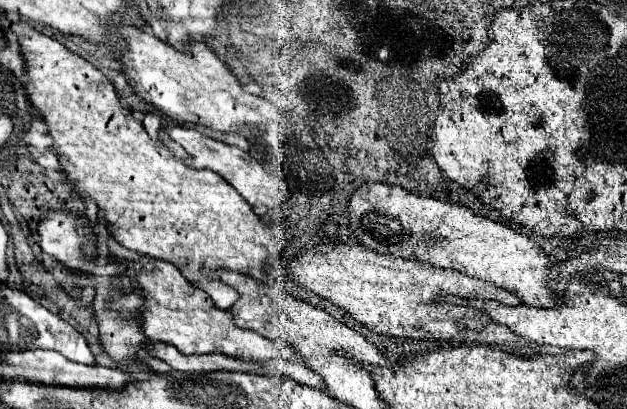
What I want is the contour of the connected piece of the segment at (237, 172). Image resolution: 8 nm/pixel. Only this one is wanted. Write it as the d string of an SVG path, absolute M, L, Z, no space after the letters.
M146 113L144 119L142 119L142 125L144 125L146 131L152 133L154 137L158 137L158 133L164 129L164 131L166 131L176 143L180 143L180 145L186 149L186 153L192 157L192 159L190 159L190 165L192 165L192 167L198 167L198 169L200 169L200 167L212 169L214 173L218 173L220 177L224 177L250 205L256 203L258 207L260 207L260 205L266 205L266 207L274 209L274 207L280 207L280 205L286 201L286 197L288 197L288 187L286 187L286 183L284 183L282 179L276 179L274 175L266 173L264 167L262 167L256 159L252 159L248 153L244 153L242 149L224 145L224 143L220 143L220 141L212 141L212 139L208 139L206 135L198 133L196 129L186 129L186 127L180 127L180 125L168 125L168 127L164 127L164 125L160 125L160 121L156 119L154 113Z

